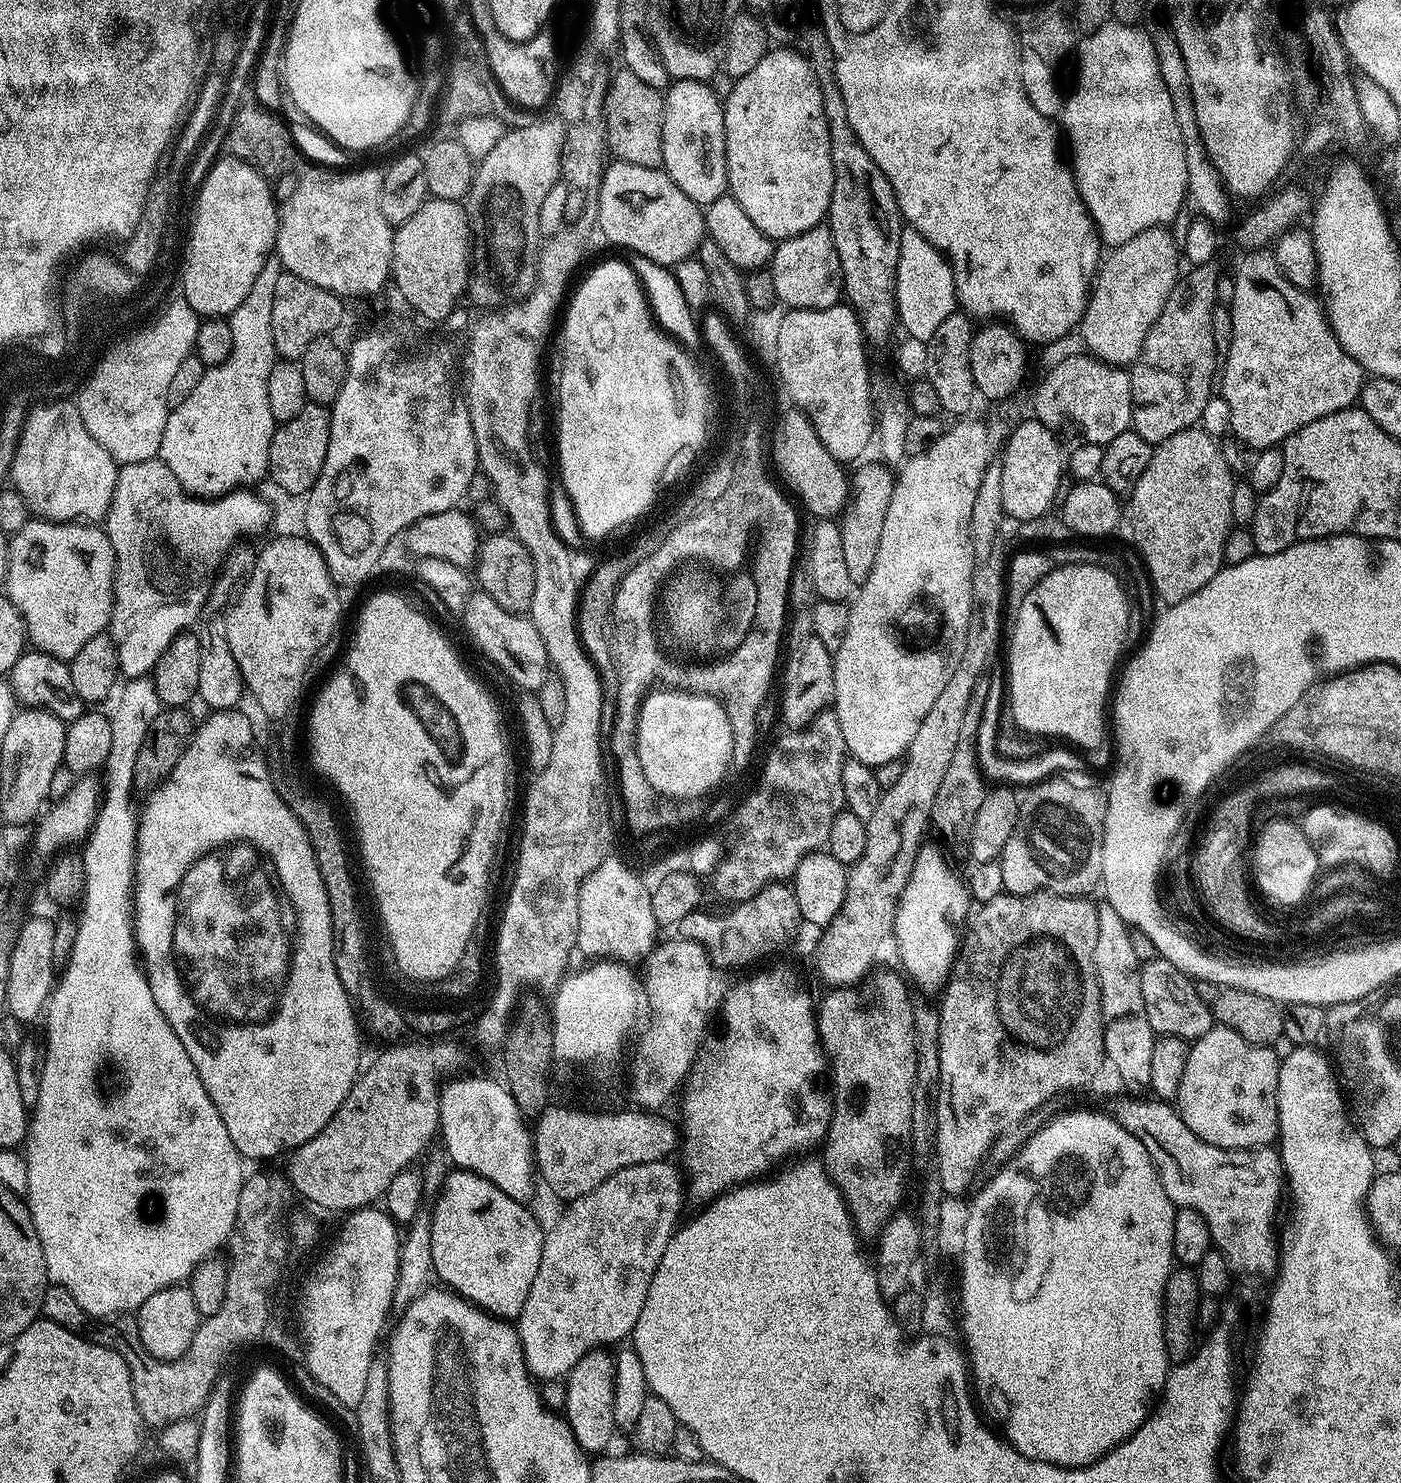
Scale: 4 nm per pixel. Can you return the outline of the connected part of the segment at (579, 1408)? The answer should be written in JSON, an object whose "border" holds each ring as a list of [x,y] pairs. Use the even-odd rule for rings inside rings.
{"border":[[[604,1350],[586,1354],[566,1377],[567,1394],[563,1411],[566,1413],[568,1425],[572,1427],[574,1438],[588,1454],[603,1453],[607,1449],[604,1447],[611,1442],[612,1435],[617,1435],[618,1432],[614,1422],[616,1362],[608,1354]]]}

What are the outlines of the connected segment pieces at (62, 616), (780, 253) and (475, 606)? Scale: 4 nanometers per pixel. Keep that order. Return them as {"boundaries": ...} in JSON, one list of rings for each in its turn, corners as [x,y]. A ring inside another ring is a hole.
{"boundaries":[[[[43,518],[29,519],[28,524],[22,526],[22,530],[11,533],[8,546],[6,587],[8,587],[6,589],[8,599],[11,600],[13,606],[19,610],[24,618],[24,624],[28,627],[28,636],[31,643],[41,652],[50,654],[59,660],[71,662],[78,654],[78,650],[82,650],[82,646],[86,646],[86,642],[90,642],[90,638],[105,635],[106,629],[112,623],[112,607],[116,601],[116,555],[114,554],[114,546],[103,527],[93,526],[88,522],[53,522]]],[[[821,222],[802,234],[781,240],[772,249],[770,271],[774,278],[777,301],[785,309],[805,308],[826,310],[841,303],[844,296],[842,262],[838,262],[838,250],[834,250],[834,234]]],[[[483,590],[477,591],[462,613],[464,624],[472,640],[505,672],[507,679],[518,686],[527,686],[539,692],[550,678],[546,642],[527,615],[508,612]]]]}

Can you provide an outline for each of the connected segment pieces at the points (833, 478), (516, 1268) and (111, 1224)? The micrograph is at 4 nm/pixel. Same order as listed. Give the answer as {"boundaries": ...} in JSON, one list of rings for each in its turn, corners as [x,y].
{"boundaries":[[[[791,410],[776,424],[776,429],[770,432],[770,460],[775,471],[780,471],[779,479],[785,480],[787,491],[797,501],[804,500],[804,508],[812,515],[812,518],[836,518],[844,512],[850,500],[850,476],[844,473],[845,465],[835,460],[822,444],[822,438],[818,436],[818,430],[812,425],[812,419],[803,410]]],[[[449,1171],[434,1204],[431,1250],[435,1279],[445,1289],[463,1296],[468,1303],[475,1304],[490,1316],[519,1317],[522,1306],[526,1306],[526,1294],[530,1294],[530,1286],[534,1286],[534,1278],[538,1275],[538,1262],[542,1262],[545,1229],[540,1229],[539,1222],[527,1212],[523,1203],[508,1197],[494,1182],[471,1171]]],[[[139,676],[136,680],[125,679],[115,693],[115,700],[116,709],[108,716],[111,734],[110,758],[102,772],[100,811],[96,814],[94,826],[88,833],[88,839],[82,848],[84,894],[79,905],[81,908],[80,912],[78,911],[76,937],[74,946],[52,989],[52,994],[48,998],[46,1009],[48,1045],[45,1043],[42,1048],[44,1057],[42,1091],[38,1093],[38,1106],[31,1111],[26,1137],[26,1149],[28,1148],[26,1203],[34,1226],[38,1230],[38,1238],[42,1242],[42,1254],[46,1258],[48,1279],[51,1283],[70,1290],[70,1294],[74,1294],[74,1302],[82,1306],[87,1316],[105,1318],[135,1313],[136,1309],[142,1306],[142,1302],[150,1298],[150,1294],[158,1294],[158,1290],[183,1285],[207,1261],[204,1260],[207,1256],[214,1255],[219,1248],[221,1251],[227,1245],[230,1234],[234,1230],[234,1222],[238,1214],[238,1194],[242,1190],[246,1175],[245,1157],[241,1156],[234,1142],[230,1142],[226,1122],[222,1122],[222,1114],[218,1114],[218,1106],[214,1106],[210,1094],[206,1094],[206,1086],[202,1086],[202,1078],[198,1078],[197,1064],[192,1061],[190,1054],[186,1054],[186,1046],[178,1042],[178,1034],[174,1034],[168,1018],[162,1014],[160,1001],[154,998],[154,994],[150,994],[150,982],[144,975],[142,960],[138,955],[134,927],[138,806],[136,810],[136,804],[132,801],[132,792],[136,788],[135,759],[138,758],[143,739],[150,730],[150,724],[161,712],[162,705],[154,682],[148,676]]]]}

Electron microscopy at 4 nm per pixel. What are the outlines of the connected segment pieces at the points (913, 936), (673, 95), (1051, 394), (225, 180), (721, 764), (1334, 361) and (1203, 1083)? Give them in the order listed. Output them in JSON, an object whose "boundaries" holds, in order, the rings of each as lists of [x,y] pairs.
{"boundaries":[[[[938,853],[921,854],[916,860],[914,870],[910,874],[910,882],[906,882],[906,890],[900,899],[900,905],[896,911],[896,930],[894,933],[895,947],[900,947],[900,960],[908,971],[907,979],[914,980],[924,988],[943,989],[948,983],[948,975],[952,972],[952,965],[955,964],[958,949],[962,943],[961,929],[956,927],[965,923],[969,915],[970,907],[969,889],[963,879],[952,873],[952,868],[939,856]]],[[[672,80],[664,96],[662,122],[662,170],[694,203],[707,206],[714,198],[728,192],[726,174],[726,134],[724,133],[724,106],[716,97],[711,83],[702,80]]],[[[1091,354],[1068,356],[1044,376],[1036,388],[1035,419],[1055,429],[1056,416],[1068,419],[1090,444],[1108,445],[1118,434],[1132,428],[1132,378],[1123,367],[1105,364]]],[[[230,154],[217,159],[205,174],[203,183],[199,185],[200,193],[196,196],[196,213],[192,216],[192,233],[188,236],[186,249],[189,253],[189,264],[184,277],[186,302],[196,315],[201,318],[227,318],[234,309],[242,306],[242,298],[250,294],[250,286],[254,286],[254,278],[262,271],[262,266],[273,255],[276,247],[276,231],[280,225],[278,200],[272,197],[269,181],[261,172],[254,170],[246,162],[234,159]]],[[[649,691],[640,705],[640,718],[636,722],[636,753],[650,786],[665,796],[688,796],[704,792],[708,784],[716,784],[716,776],[732,762],[732,735],[726,710],[719,699],[702,692]]],[[[1252,250],[1245,256],[1248,257],[1234,269],[1236,281],[1230,305],[1232,337],[1230,350],[1222,360],[1218,388],[1224,391],[1233,434],[1252,450],[1263,450],[1283,445],[1290,434],[1318,418],[1326,418],[1326,414],[1353,407],[1364,389],[1366,373],[1340,345],[1323,303],[1315,300],[1311,291],[1290,282],[1271,251]]],[[[1213,1026],[1204,1036],[1191,1041],[1186,1070],[1182,1072],[1182,1086],[1174,1101],[1174,1107],[1180,1113],[1182,1122],[1210,1146],[1219,1148],[1263,1148],[1271,1145],[1280,1135],[1278,1118],[1278,1074],[1280,1061],[1276,1059],[1271,1047],[1263,1044],[1251,1044],[1234,1034],[1234,1030]]]]}

